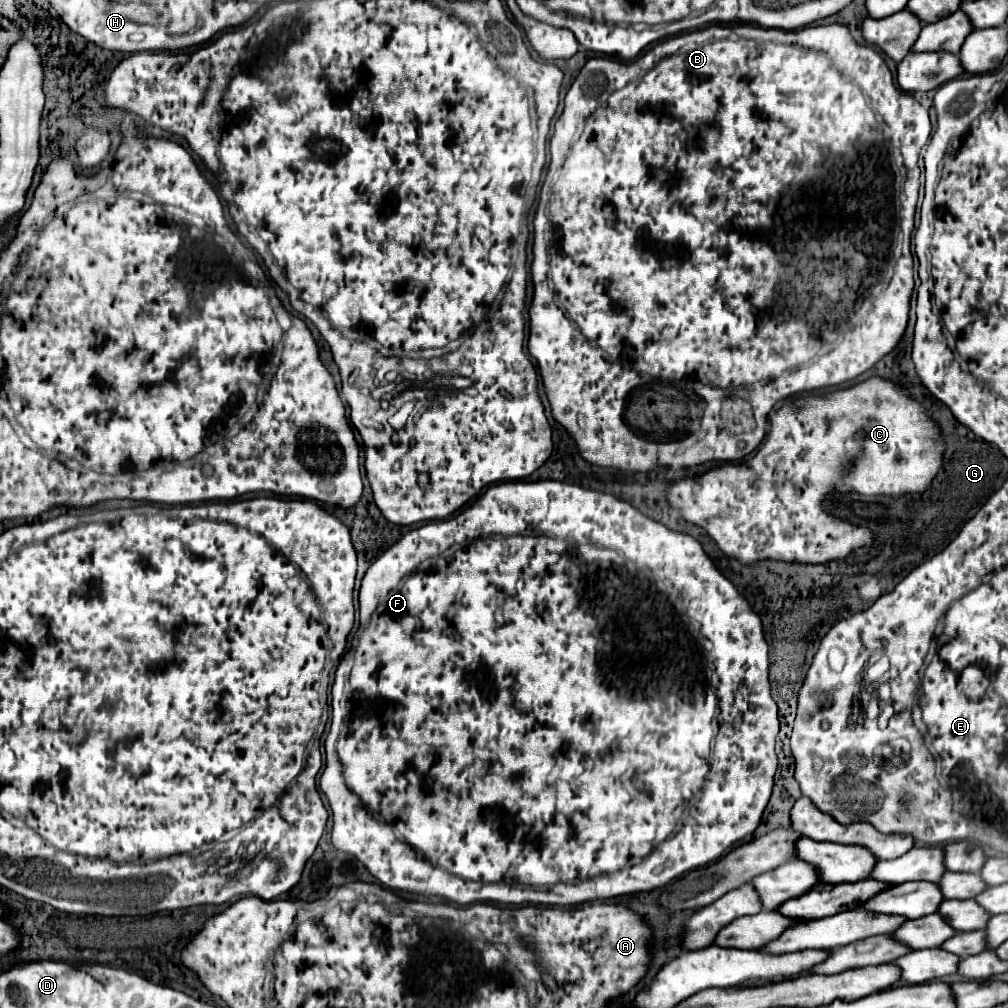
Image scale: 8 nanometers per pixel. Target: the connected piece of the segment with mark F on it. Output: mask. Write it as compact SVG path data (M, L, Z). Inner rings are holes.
M556 480L502 482L491 485L472 506L468 506L466 510L454 514L452 518L428 522L422 528L416 528L416 530L408 532L406 536L402 536L394 546L390 546L366 570L362 586L360 586L358 602L360 602L360 628L356 631L352 642L354 646L354 666L352 666L352 672L350 672L350 678L348 678L350 690L346 694L342 690L334 690L334 700L331 701L331 727L324 743L324 745L332 746L326 746L326 756L328 758L326 758L326 768L322 772L322 778L320 778L320 788L326 794L328 806L332 814L334 814L334 826L332 826L331 831L331 840L334 848L340 850L340 852L352 854L354 858L358 858L368 868L368 872L374 878L378 878L382 884L386 884L388 888L400 890L400 892L406 892L406 894L414 894L414 896L442 898L444 902L452 902L452 904L460 904L460 906L476 904L476 902L492 902L492 904L500 902L500 904L512 904L512 906L514 904L516 906L520 906L520 904L576 906L576 904L584 904L584 902L590 902L590 900L616 898L616 896L622 896L622 894L634 894L634 892L644 892L644 890L660 888L660 886L668 884L670 880L678 878L684 872L690 872L694 868L700 868L700 866L706 866L710 862L720 860L736 842L744 840L746 836L750 838L754 834L754 830L758 828L762 812L764 812L764 808L768 804L768 798L772 794L774 774L776 774L776 768L778 768L778 758L776 758L776 752L774 752L774 742L776 742L776 736L778 736L780 730L780 722L778 706L776 706L776 702L774 702L774 698L770 694L768 644L764 640L762 622L760 622L758 614L752 612L752 608L748 606L748 602L744 600L744 596L716 570L716 566L712 564L712 560L702 550L700 542L694 540L692 536L668 530L664 524L646 518L636 508L632 508L628 502L624 502L620 498L614 498L613 494L586 490L586 488L580 488L580 486ZM596 606L604 606L604 614L600 614L600 610L596 610ZM620 618L632 618L632 620L636 620L638 626L628 626L628 620L620 620ZM706 659L713 659L713 663L716 662L716 674L720 678L720 684L718 684L718 690L716 690L716 694L718 694L716 702L712 702L712 688L714 688L714 684L712 684L712 668L710 668L710 680L708 680L706 662L702 662L702 660ZM712 738L714 738L714 748L712 748L712 766L710 766L710 742L712 742ZM700 788L702 788L702 794L700 794L696 806L692 808L690 816L684 820L682 828L676 834L672 834L674 828L676 828L676 824L678 824L678 820L680 820L680 816L682 816L682 812L684 812L684 808L698 796ZM538 792L544 792L544 798L538 798ZM664 830L668 834L672 834L672 836L664 838Z

